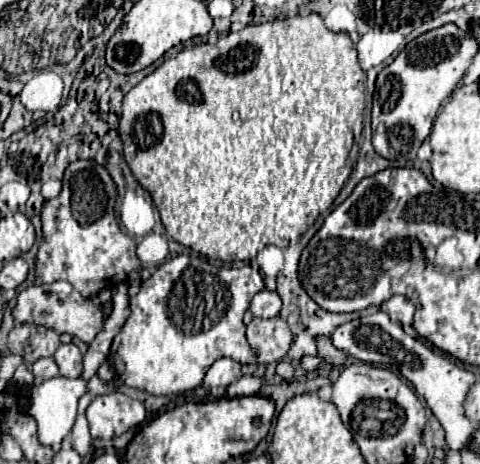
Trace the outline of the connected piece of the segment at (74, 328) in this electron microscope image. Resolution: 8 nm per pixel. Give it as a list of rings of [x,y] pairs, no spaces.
[[[54,281],[50,285],[30,285],[28,289],[20,291],[16,307],[12,309],[12,317],[16,323],[34,323],[48,329],[54,329],[58,335],[68,333],[72,337],[90,343],[96,333],[102,329],[102,311],[90,301],[84,299],[68,281]]]

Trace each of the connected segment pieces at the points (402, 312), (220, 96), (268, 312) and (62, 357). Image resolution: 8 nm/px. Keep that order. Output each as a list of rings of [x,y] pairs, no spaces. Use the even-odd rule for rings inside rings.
[[[394,295],[392,299],[386,301],[384,309],[386,309],[386,313],[388,313],[388,317],[390,317],[392,321],[402,323],[404,329],[412,329],[412,319],[414,319],[416,307],[414,307],[414,303],[412,303],[408,297],[404,297],[404,295]]]
[[[312,13],[308,17],[290,17],[262,25],[248,25],[236,33],[222,35],[214,45],[196,45],[192,49],[184,49],[172,59],[166,59],[154,73],[146,75],[124,95],[118,133],[124,145],[124,159],[128,165],[132,165],[132,175],[152,195],[166,233],[174,241],[210,259],[220,259],[226,263],[250,261],[266,245],[276,245],[282,249],[288,247],[290,241],[306,233],[316,223],[316,219],[332,207],[351,173],[348,153],[354,144],[353,128],[356,121],[364,119],[365,99],[366,73],[358,63],[356,45],[346,33],[330,31],[322,17]]]
[[[260,291],[254,295],[252,303],[250,303],[250,311],[254,317],[276,317],[282,309],[282,301],[276,295],[276,291]]]
[[[74,343],[60,345],[54,353],[54,361],[60,367],[60,375],[76,379],[82,373],[82,353]]]

